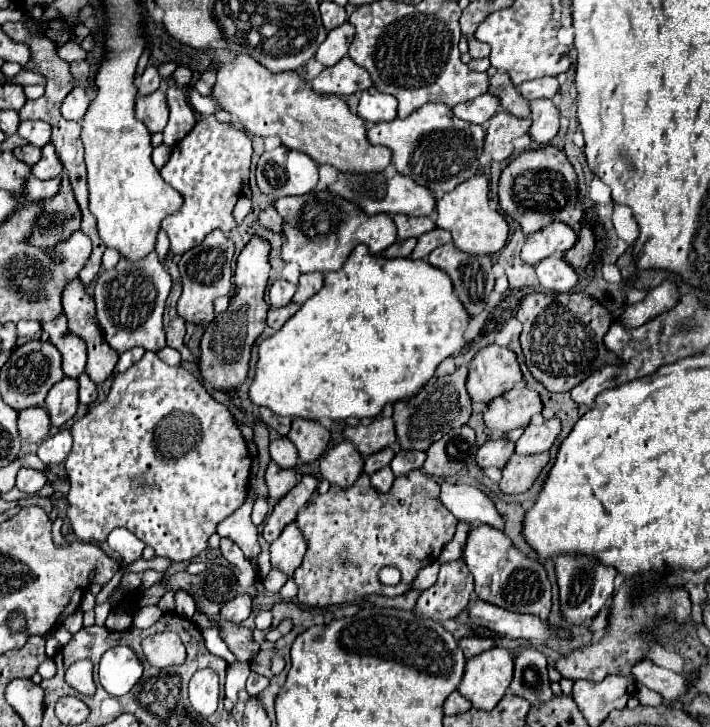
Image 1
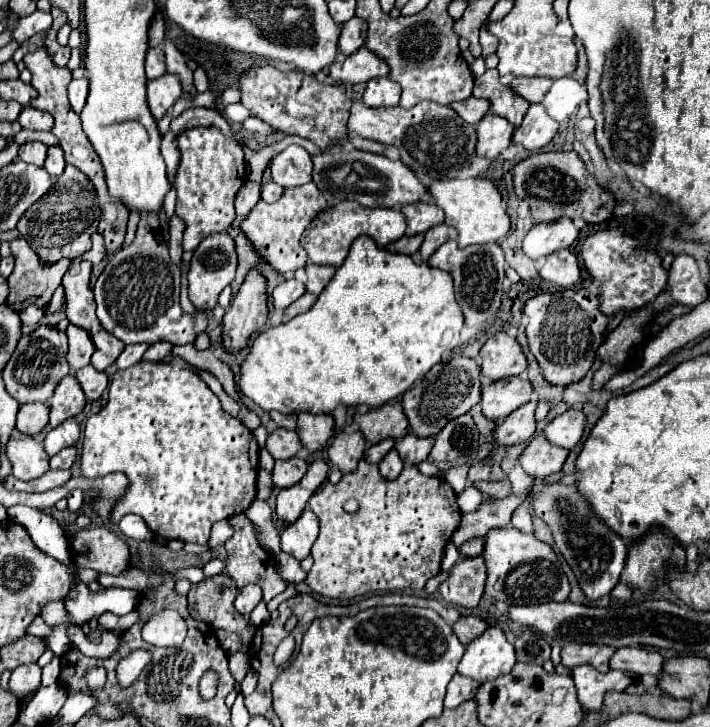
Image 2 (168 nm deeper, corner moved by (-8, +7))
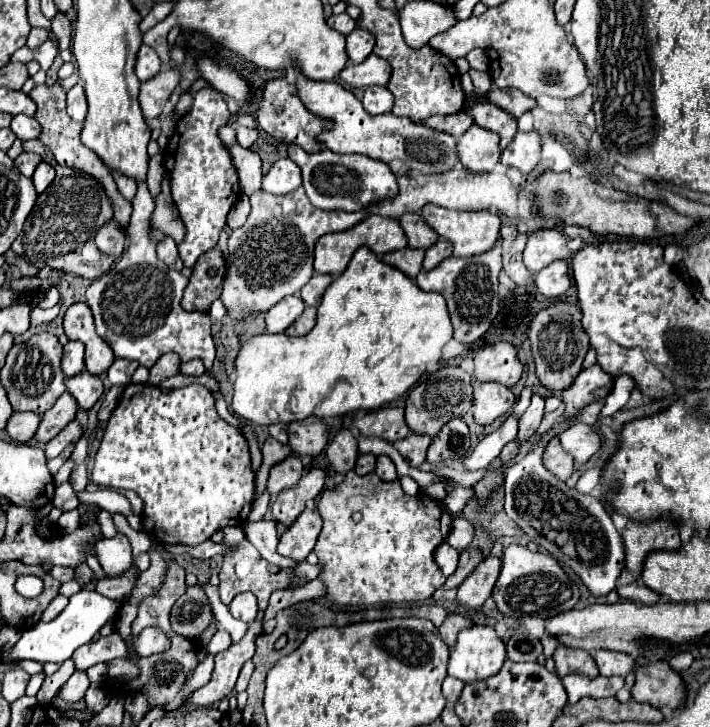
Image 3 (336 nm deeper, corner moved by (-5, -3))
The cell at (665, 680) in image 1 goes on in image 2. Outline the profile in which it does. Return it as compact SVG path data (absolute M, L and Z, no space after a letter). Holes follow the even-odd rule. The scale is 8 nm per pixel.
M624 647L616 649L616 653L610 659L610 669L620 669L620 671L634 671L636 675L658 675L662 671L662 655L658 651L646 651L638 647Z

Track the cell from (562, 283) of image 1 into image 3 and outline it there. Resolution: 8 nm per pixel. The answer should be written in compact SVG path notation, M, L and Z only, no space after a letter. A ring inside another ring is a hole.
M553 261L539 273L535 273L535 285L539 293L543 293L549 299L561 297L567 293L571 287L571 277L569 277L569 267L565 261Z

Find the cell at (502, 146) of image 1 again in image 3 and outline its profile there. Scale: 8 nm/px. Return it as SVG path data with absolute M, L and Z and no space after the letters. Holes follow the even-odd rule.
M471 125L459 139L459 157L469 171L491 171L499 163L499 135L479 125Z

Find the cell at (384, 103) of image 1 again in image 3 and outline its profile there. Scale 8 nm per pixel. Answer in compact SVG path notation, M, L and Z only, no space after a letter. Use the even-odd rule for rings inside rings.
M367 87L365 97L363 97L363 107L369 115L383 115L391 113L393 109L393 95L387 87Z

